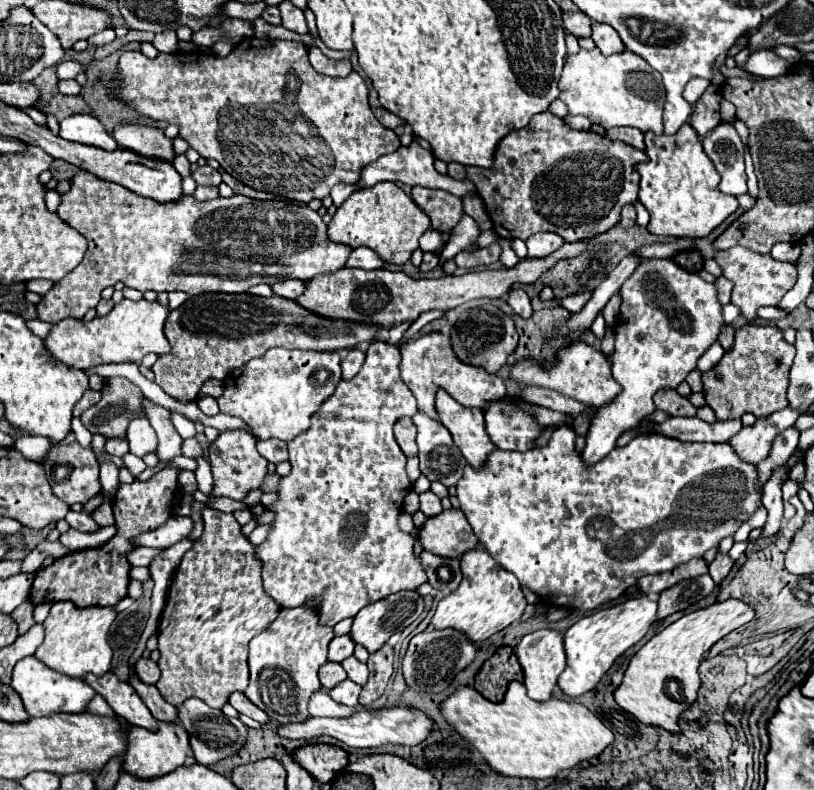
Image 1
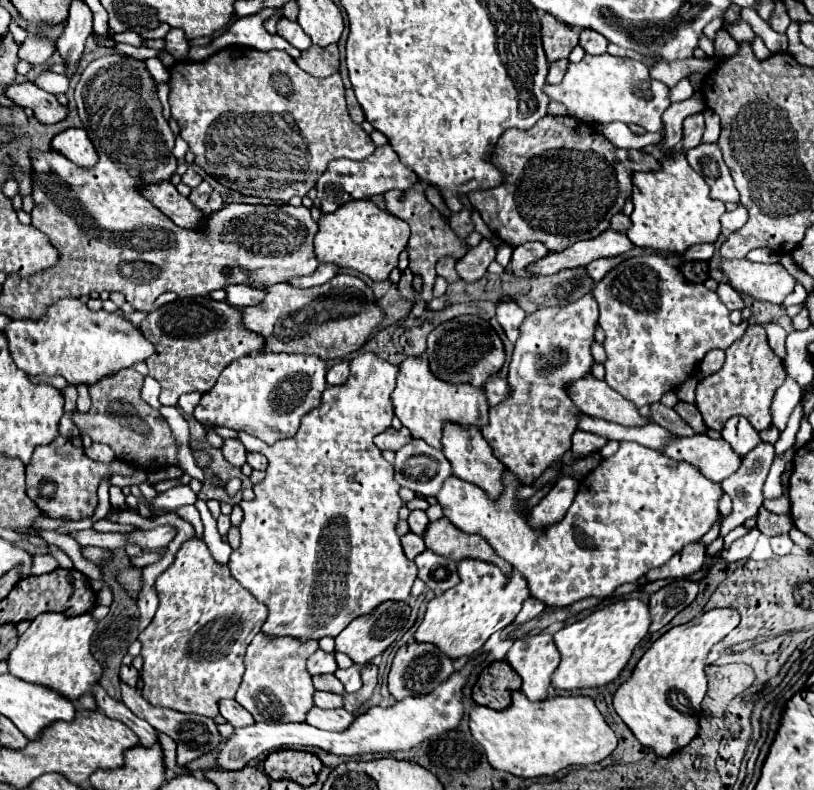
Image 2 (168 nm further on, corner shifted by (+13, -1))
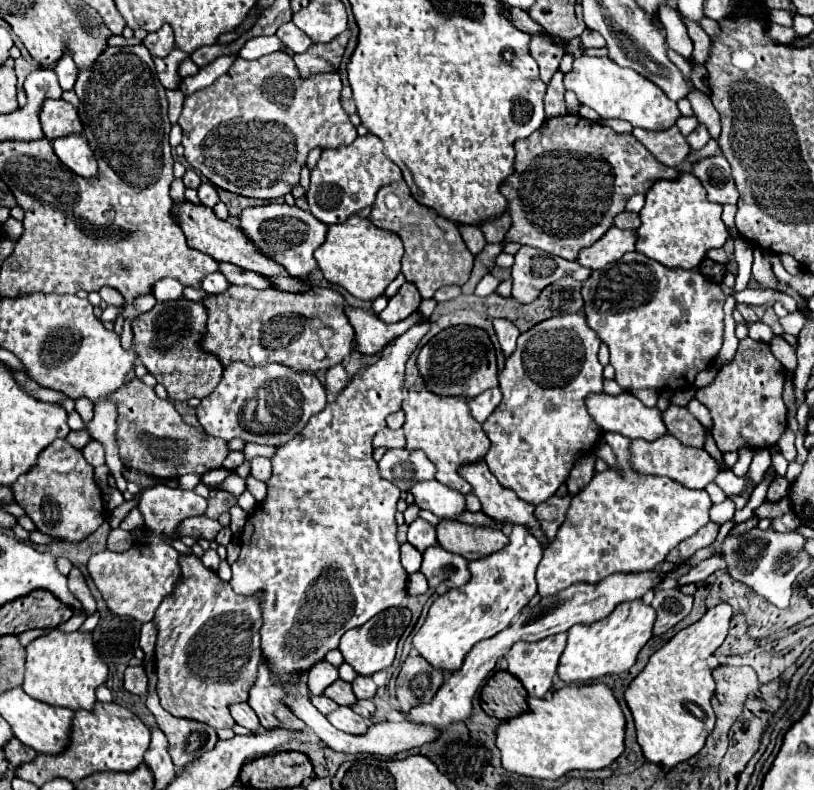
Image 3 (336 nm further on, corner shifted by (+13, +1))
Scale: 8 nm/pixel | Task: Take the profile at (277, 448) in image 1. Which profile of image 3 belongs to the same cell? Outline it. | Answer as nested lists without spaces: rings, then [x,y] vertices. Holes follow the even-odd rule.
[[[262,456],[252,458],[250,460],[250,468],[252,468],[252,476],[258,478],[258,480],[262,480],[262,482],[266,482],[270,478],[270,474],[272,474],[270,460],[268,458],[262,458]]]

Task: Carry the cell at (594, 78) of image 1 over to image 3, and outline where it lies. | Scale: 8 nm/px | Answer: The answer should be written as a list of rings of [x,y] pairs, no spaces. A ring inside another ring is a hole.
[[[578,56],[574,60],[574,68],[564,76],[564,86],[566,90],[572,90],[584,106],[594,108],[602,118],[620,118],[644,130],[666,130],[680,116],[676,102],[668,100],[664,92],[656,88],[656,84],[644,80],[644,76],[640,76],[632,68],[618,66],[608,56]]]

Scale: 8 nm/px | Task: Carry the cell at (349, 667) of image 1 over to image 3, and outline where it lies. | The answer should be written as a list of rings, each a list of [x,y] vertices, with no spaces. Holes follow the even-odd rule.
[[[356,676],[356,680],[352,682],[352,688],[356,698],[372,698],[376,694],[376,684],[372,682],[370,676]]]

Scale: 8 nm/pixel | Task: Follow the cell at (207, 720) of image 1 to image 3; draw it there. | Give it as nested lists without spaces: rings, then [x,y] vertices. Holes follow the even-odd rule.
[[[150,684],[148,694],[144,696],[144,704],[154,714],[158,728],[168,736],[170,756],[176,768],[186,768],[188,764],[192,764],[192,760],[212,750],[218,742],[214,728],[196,720],[180,720],[176,716],[168,716],[168,712],[160,706],[158,696]]]

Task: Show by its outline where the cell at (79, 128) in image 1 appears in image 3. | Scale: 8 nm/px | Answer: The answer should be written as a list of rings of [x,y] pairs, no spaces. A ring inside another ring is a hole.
[[[72,134],[72,136],[62,136],[52,142],[56,156],[78,176],[82,178],[94,178],[98,168],[96,168],[96,158],[82,134]]]

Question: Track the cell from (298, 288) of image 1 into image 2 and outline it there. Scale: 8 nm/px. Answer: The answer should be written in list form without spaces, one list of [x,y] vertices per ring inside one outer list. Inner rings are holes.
[[[230,284],[230,286],[224,286],[224,292],[226,292],[226,304],[230,306],[252,306],[256,302],[260,302],[264,298],[264,290],[256,290],[256,288],[250,288],[246,284]]]

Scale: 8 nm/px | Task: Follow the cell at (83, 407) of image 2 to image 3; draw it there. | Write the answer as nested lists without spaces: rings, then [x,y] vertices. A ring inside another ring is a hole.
[[[86,396],[76,398],[76,412],[82,416],[82,420],[84,420],[86,424],[88,424],[90,418],[92,418],[92,408],[94,408],[94,404],[92,404]]]

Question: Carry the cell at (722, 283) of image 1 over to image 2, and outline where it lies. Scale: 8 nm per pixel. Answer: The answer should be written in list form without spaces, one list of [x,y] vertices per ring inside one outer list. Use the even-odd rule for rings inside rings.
[[[722,282],[716,292],[720,294],[720,300],[728,306],[728,310],[742,310],[746,306],[744,300],[742,300],[742,296],[730,284],[726,284],[726,282]]]

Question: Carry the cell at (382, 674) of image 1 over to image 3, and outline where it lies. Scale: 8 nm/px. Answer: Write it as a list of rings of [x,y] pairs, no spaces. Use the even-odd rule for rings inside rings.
[[[358,700],[354,706],[350,706],[356,714],[360,714],[360,716],[364,716],[364,718],[370,718],[372,716],[372,712],[374,712],[374,704],[372,704],[372,700]]]

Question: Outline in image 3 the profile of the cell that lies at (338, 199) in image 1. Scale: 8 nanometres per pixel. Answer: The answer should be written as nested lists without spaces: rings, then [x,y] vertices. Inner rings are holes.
[[[374,134],[358,136],[354,144],[340,146],[336,150],[324,150],[318,166],[310,172],[310,190],[306,198],[310,202],[310,212],[324,224],[344,222],[350,214],[372,206],[376,192],[396,180],[404,180],[400,168],[384,156],[384,144]]]

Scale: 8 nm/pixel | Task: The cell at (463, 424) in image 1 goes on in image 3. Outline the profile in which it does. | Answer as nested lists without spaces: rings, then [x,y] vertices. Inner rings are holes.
[[[480,460],[480,464],[464,464],[464,468],[460,468],[460,474],[464,480],[468,480],[468,484],[472,484],[472,494],[478,496],[482,512],[506,524],[530,526],[532,532],[544,540],[544,534],[538,530],[538,522],[532,514],[534,508],[526,500],[520,500],[520,496],[514,496],[510,488],[504,488],[492,476],[484,460]]]

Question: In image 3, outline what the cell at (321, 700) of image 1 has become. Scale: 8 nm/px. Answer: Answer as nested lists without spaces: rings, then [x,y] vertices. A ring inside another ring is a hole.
[[[340,706],[336,712],[328,714],[326,718],[332,726],[336,726],[338,730],[348,732],[348,734],[364,734],[368,728],[368,722],[348,706]]]

